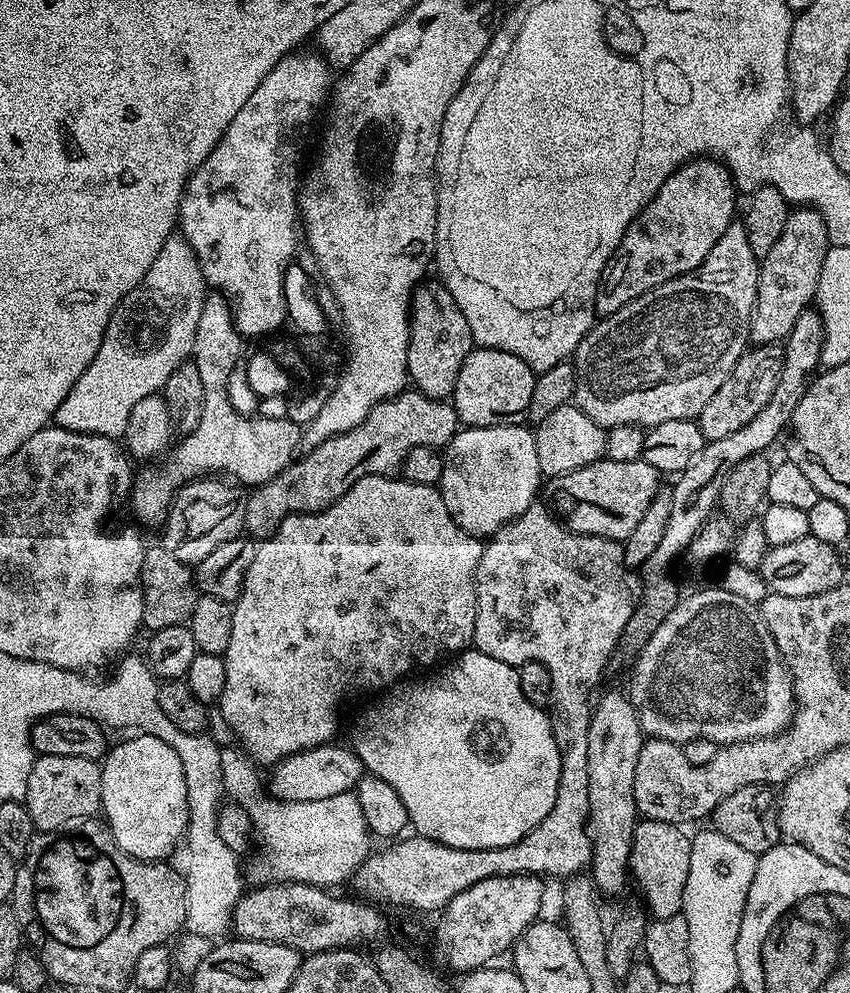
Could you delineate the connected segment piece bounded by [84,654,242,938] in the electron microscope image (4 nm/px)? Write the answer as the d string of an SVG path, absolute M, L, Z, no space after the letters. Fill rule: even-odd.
M128 654L119 661L120 670L113 674L105 684L99 684L99 680L96 678L88 679L88 698L84 702L84 716L89 716L92 720L99 720L103 722L109 729L112 728L132 728L128 730L135 730L137 733L153 736L154 738L162 738L162 742L166 742L166 746L170 746L170 750L174 750L174 754L178 754L178 759L182 762L182 774L186 778L186 798L188 799L188 826L186 829L186 845L188 844L188 872L184 876L186 882L186 928L187 931L192 932L195 935L208 936L211 938L220 938L225 935L224 931L229 931L232 925L232 911L236 909L236 904L240 901L242 895L242 887L240 888L240 872L238 860L238 854L234 850L230 850L230 846L226 846L226 842L222 842L222 838L218 838L218 830L216 829L216 813L222 803L222 793L224 792L224 783L222 782L222 758L220 757L221 745L215 744L211 740L211 735L201 734L195 736L194 734L186 734L186 730L178 730L178 726L174 726L174 722L170 722L170 718L166 718L166 714L162 710L162 706L158 706L158 690L160 684L158 683L158 677L155 672L152 671L147 659L143 655L132 656Z

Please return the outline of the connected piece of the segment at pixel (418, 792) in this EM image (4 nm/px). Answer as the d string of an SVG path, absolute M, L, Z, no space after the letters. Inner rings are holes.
M475 650L459 653L452 662L453 664L437 680L416 680L413 684L405 683L403 686L385 691L381 695L384 697L373 708L366 709L364 717L353 726L350 747L371 775L382 778L382 782L388 782L390 786L394 786L394 790L398 790L398 798L402 798L406 806L411 827L419 835L458 850L505 848L530 834L530 830L537 828L542 818L550 814L554 798L558 798L560 785L560 747L558 742L554 742L549 713L543 708L536 708L534 702L530 702L526 699L526 694L522 694L520 674L513 665L498 662L498 658L490 658L490 654L482 654Z

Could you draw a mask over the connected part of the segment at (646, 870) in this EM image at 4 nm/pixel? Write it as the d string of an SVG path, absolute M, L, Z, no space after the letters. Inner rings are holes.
M657 820L639 821L632 840L629 871L645 894L647 911L658 920L674 917L683 911L684 892L690 870L691 835L677 824Z

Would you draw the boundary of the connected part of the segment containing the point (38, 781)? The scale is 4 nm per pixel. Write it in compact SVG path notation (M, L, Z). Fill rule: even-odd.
M37 755L23 803L32 819L33 829L40 834L56 834L71 820L79 822L95 817L101 811L100 770L97 761L86 758Z

